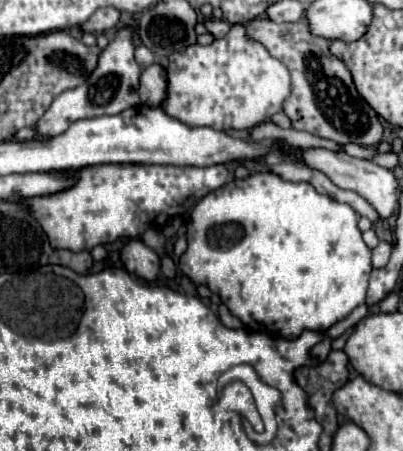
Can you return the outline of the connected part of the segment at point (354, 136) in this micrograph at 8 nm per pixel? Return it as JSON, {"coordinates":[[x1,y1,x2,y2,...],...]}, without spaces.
{"coordinates":[[257,18,245,24,247,36,267,48,281,60,291,74,291,94,283,102,283,112,289,116,295,130,335,140,339,144,377,146,383,136,383,126,375,110,357,94,347,66,329,52,329,40,313,36,305,20,293,24,277,24,269,18]]}

